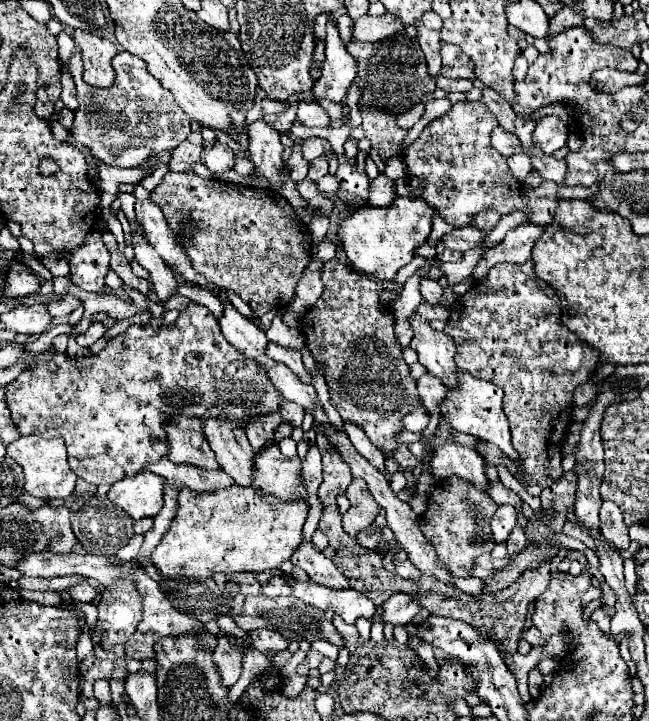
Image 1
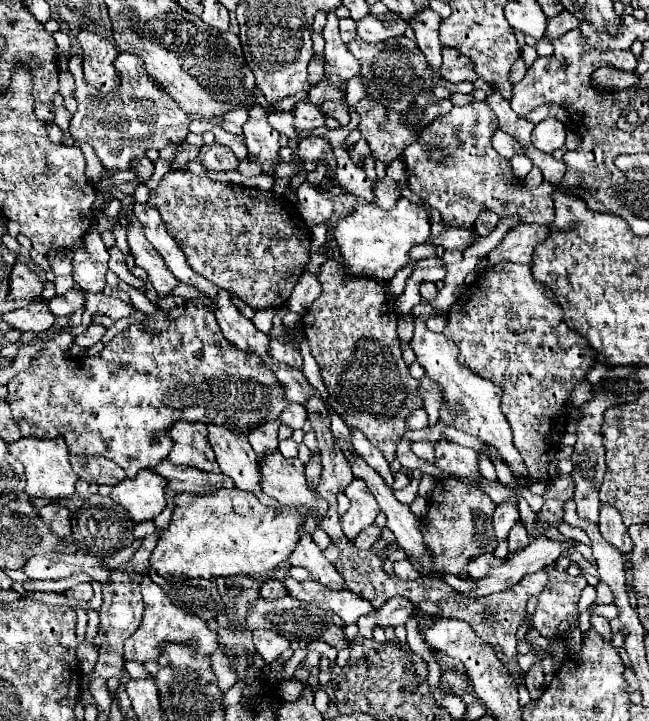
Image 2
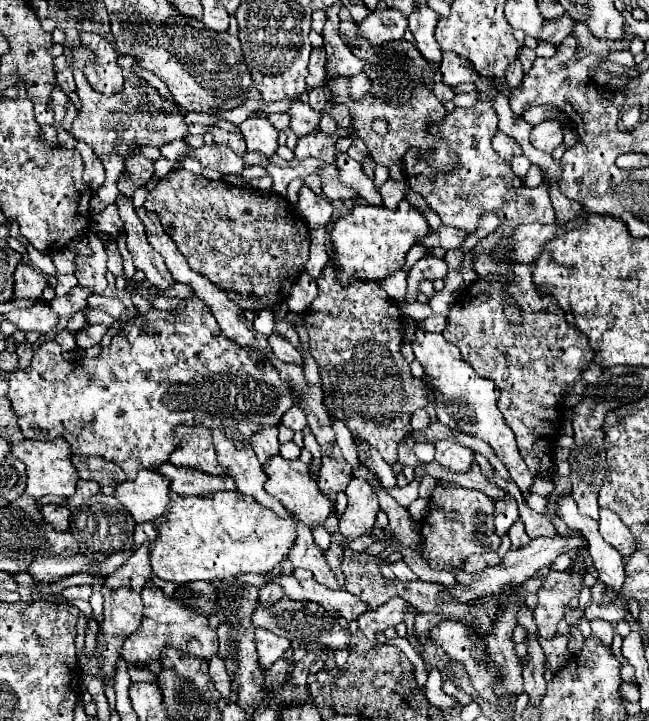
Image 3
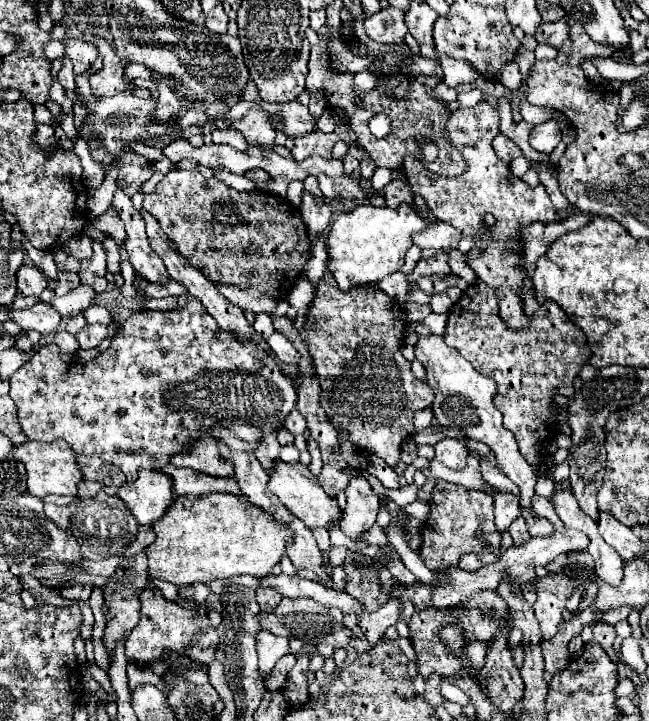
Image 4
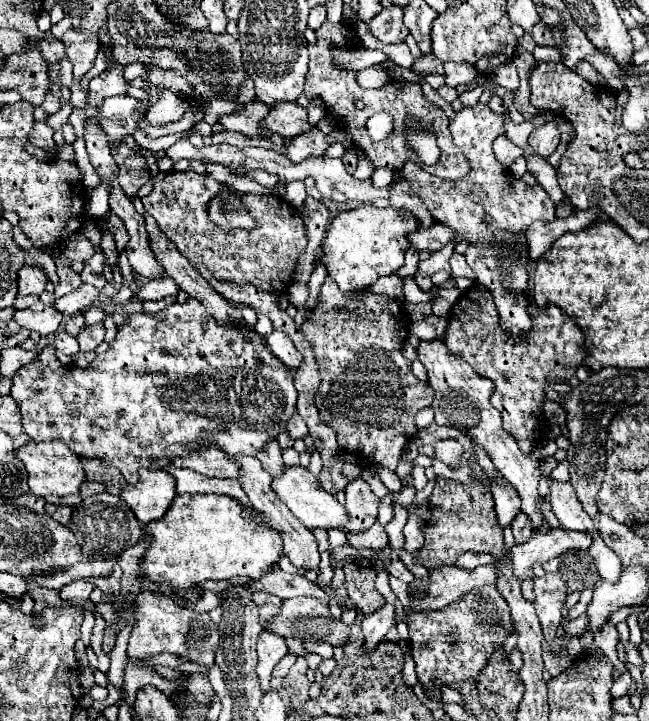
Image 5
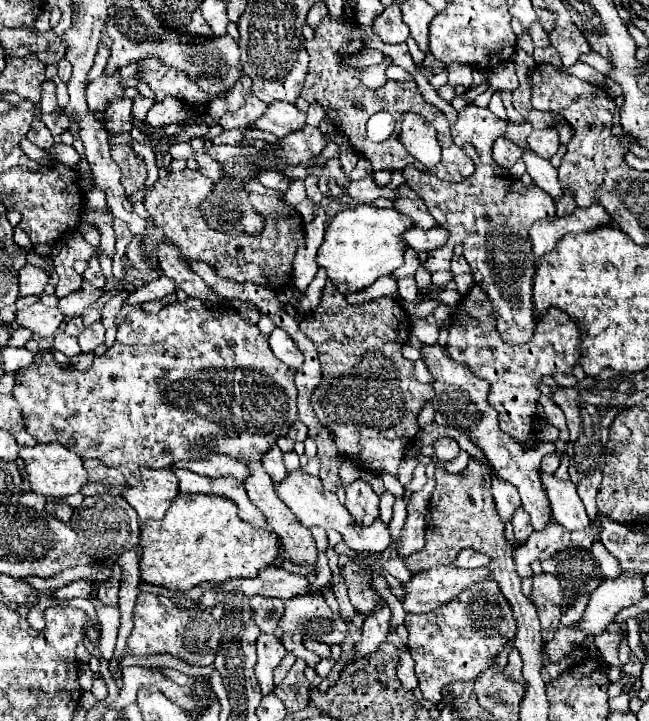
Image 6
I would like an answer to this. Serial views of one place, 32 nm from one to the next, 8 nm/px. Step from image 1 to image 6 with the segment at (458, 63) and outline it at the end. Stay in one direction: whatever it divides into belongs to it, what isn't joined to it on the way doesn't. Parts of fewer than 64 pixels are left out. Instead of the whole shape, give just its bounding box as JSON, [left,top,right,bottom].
[446,64,474,86]

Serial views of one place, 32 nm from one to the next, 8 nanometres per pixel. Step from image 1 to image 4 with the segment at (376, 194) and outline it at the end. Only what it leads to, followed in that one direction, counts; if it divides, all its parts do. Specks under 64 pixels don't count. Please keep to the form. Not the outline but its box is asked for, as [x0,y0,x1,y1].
[382,180,414,208]

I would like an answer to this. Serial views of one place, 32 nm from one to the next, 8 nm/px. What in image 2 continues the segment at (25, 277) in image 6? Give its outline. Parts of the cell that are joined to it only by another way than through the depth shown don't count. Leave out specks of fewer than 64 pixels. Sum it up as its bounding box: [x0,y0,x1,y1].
[8,262,42,300]

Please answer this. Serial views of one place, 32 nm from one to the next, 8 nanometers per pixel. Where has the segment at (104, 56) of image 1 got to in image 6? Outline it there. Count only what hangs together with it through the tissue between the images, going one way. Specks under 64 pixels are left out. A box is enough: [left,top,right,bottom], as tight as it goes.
[86,70,124,112]

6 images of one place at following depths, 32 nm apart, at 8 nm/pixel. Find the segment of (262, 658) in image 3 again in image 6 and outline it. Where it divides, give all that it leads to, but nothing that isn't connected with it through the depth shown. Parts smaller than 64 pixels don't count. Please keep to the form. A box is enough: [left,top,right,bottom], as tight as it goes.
[255,634,286,694]

